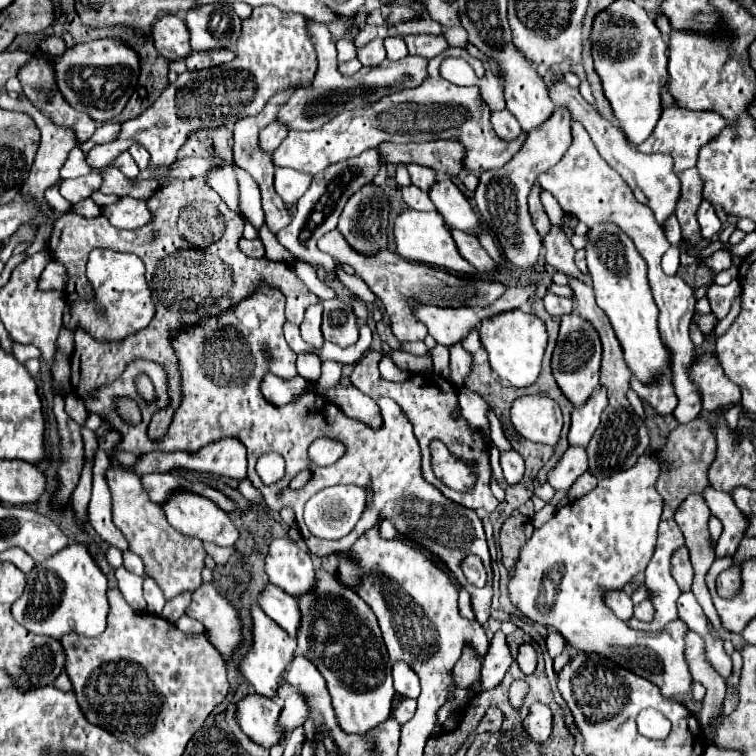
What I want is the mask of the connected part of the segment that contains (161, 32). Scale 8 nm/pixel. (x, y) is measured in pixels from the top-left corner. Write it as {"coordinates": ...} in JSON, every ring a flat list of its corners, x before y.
{"coordinates":[[165,15,155,21,153,25,153,39,157,51,167,61,179,61,185,59,187,53,191,53,189,45,189,29,183,19,177,15]]}

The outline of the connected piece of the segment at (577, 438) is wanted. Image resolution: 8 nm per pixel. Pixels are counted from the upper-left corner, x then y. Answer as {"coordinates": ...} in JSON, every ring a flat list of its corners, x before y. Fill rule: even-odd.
{"coordinates":[[601,385,601,389,593,393,585,405,575,407,575,411,571,413,569,445,587,447,591,435,599,427,599,417,605,407,607,407,607,389]]}

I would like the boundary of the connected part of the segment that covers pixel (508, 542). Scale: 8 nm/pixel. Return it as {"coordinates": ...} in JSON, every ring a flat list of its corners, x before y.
{"coordinates":[[513,511,513,515,503,523,501,527,501,551,503,551,503,563,509,573,513,573,515,563,519,559,519,551,525,545,525,541,533,535,533,525,529,517,523,517,519,511]]}

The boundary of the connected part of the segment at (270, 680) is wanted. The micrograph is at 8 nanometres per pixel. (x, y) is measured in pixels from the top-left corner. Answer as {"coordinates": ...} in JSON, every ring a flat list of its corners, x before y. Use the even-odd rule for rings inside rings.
{"coordinates":[[253,605,251,613,253,613,253,649,243,659,241,671,243,671,245,679,251,683,251,687,255,689,255,693,273,699,281,685,281,675,285,673,287,665,295,657,297,641,293,637,289,637,275,621,271,621,259,605]]}

